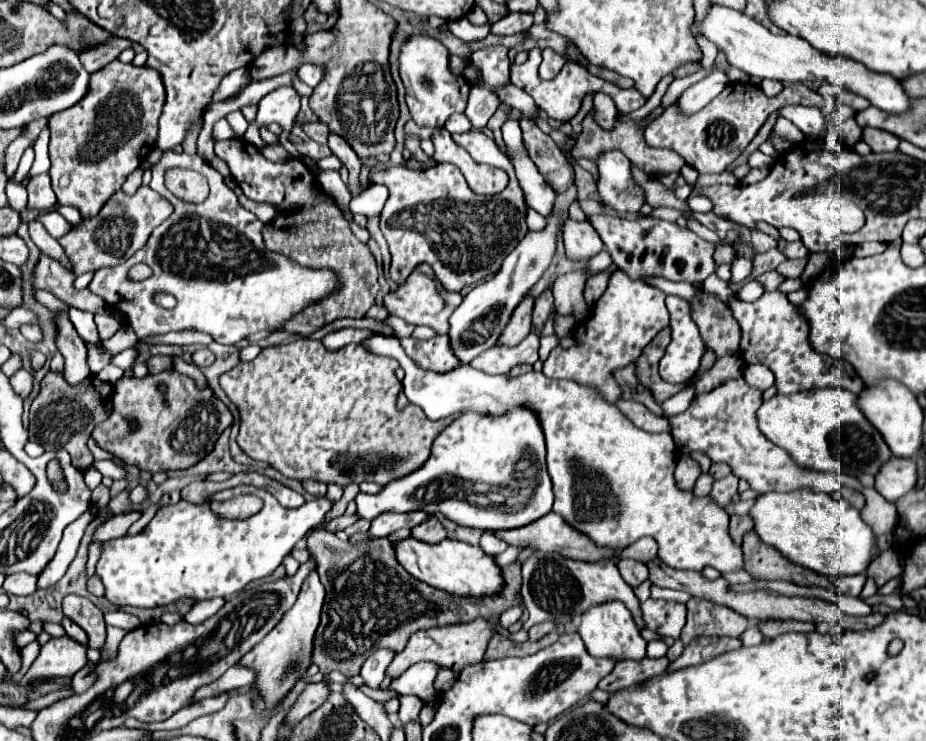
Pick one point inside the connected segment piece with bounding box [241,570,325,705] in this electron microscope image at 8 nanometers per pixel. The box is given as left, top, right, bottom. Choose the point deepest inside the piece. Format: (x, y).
(282, 658)

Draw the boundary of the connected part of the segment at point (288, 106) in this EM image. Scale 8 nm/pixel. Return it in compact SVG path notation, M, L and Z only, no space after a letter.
M279 87L271 93L267 93L259 105L257 105L257 113L255 119L249 123L245 139L249 143L253 143L255 147L261 147L261 137L259 137L259 129L263 125L269 123L279 123L281 125L281 143L287 147L289 143L289 133L295 125L299 113L299 95L293 87Z

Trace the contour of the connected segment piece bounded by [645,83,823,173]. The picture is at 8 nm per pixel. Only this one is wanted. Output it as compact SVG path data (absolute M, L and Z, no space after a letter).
M803 83L785 87L777 97L767 97L757 85L727 85L721 95L695 115L679 115L679 107L675 107L675 103L669 105L665 113L645 129L645 141L651 147L669 147L677 151L687 165L695 167L699 173L723 173L751 143L765 119L789 103L821 107L823 97Z

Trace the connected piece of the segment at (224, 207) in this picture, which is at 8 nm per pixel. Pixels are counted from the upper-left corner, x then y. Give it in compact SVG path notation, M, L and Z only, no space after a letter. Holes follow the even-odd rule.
M163 151L159 163L151 167L153 179L149 187L171 201L175 211L159 227L153 229L149 241L139 249L129 265L117 265L99 269L89 283L89 289L103 297L111 305L111 295L117 295L117 303L111 309L127 313L127 323L133 327L139 339L165 335L169 331L197 329L213 335L217 343L237 345L251 333L269 331L275 333L287 323L287 319L299 315L299 311L327 299L327 295L339 291L341 283L333 271L299 267L287 255L267 251L263 247L263 221L255 213L247 211L237 195L223 183L223 175L215 171L199 155L187 155L179 151ZM181 167L191 169L207 177L211 193L203 203L187 203L167 191L163 179L167 169ZM137 263L145 263L153 269L153 275L145 281L129 279L129 269ZM157 291L175 295L177 305L173 309L157 307L151 297Z

